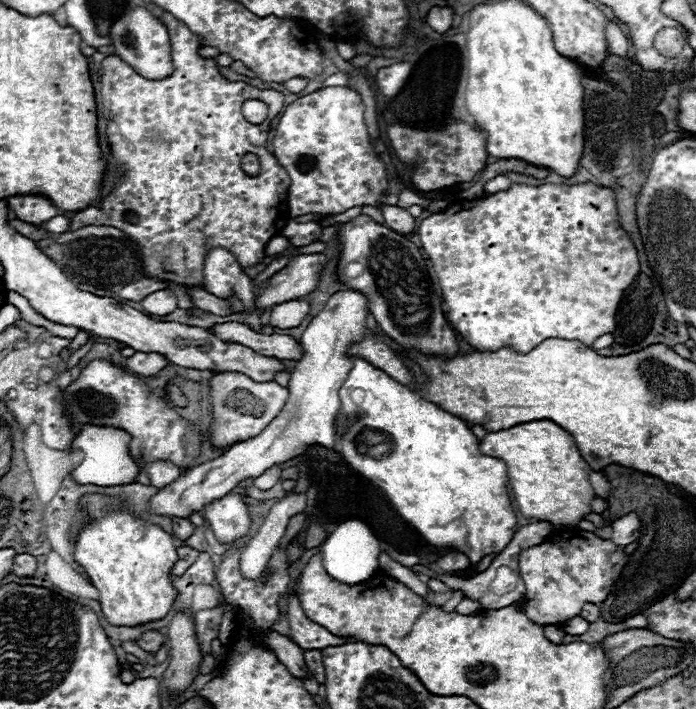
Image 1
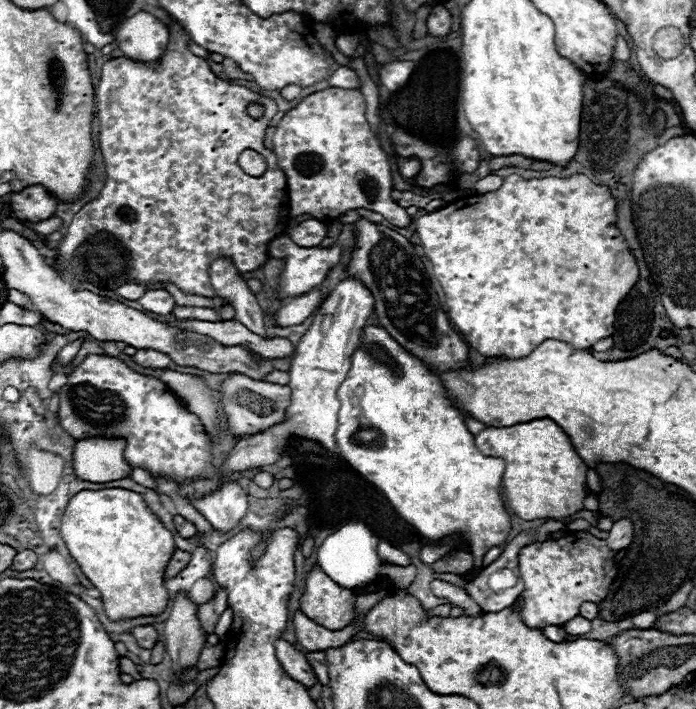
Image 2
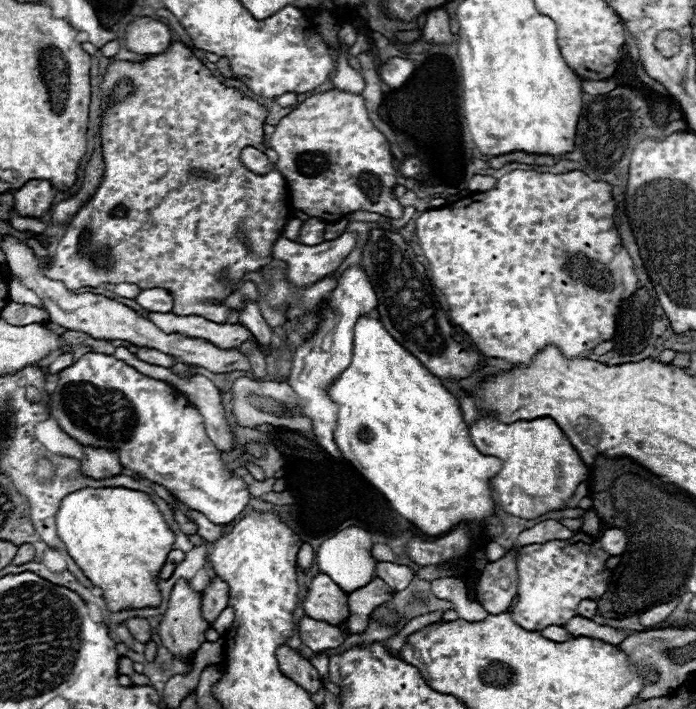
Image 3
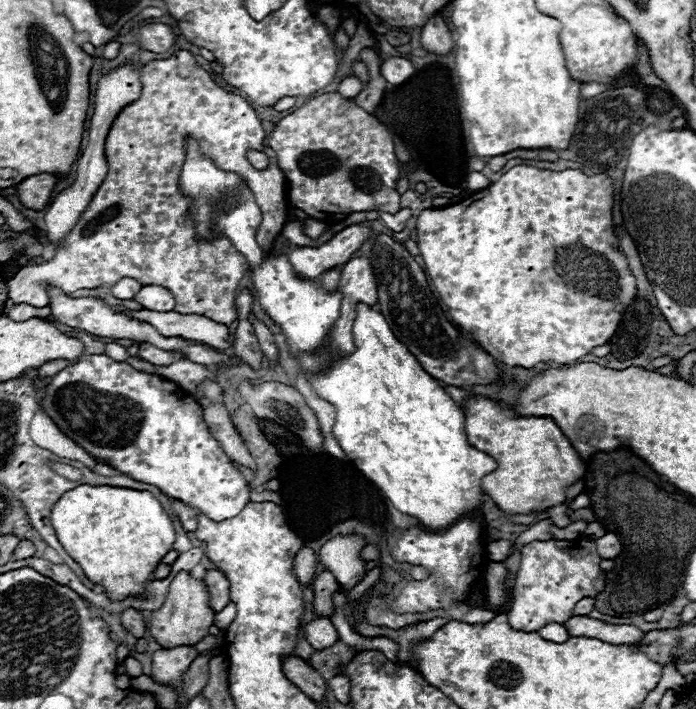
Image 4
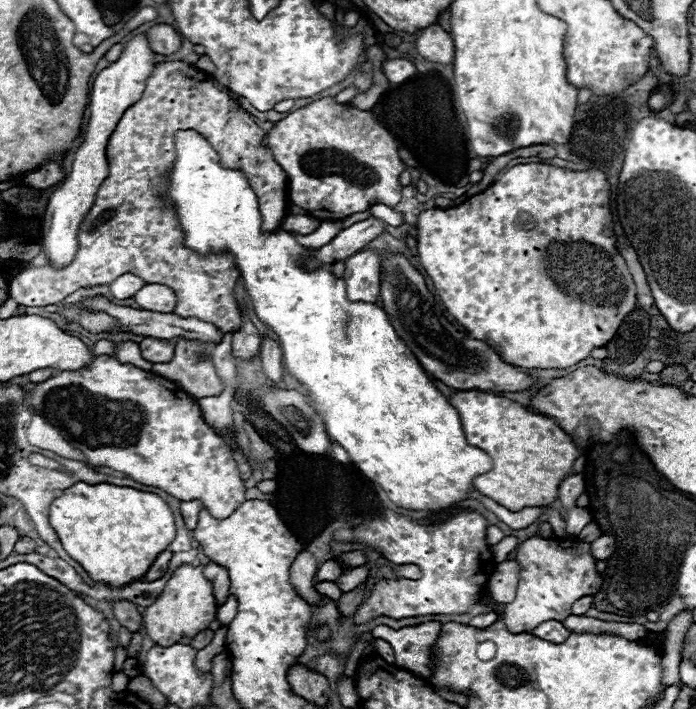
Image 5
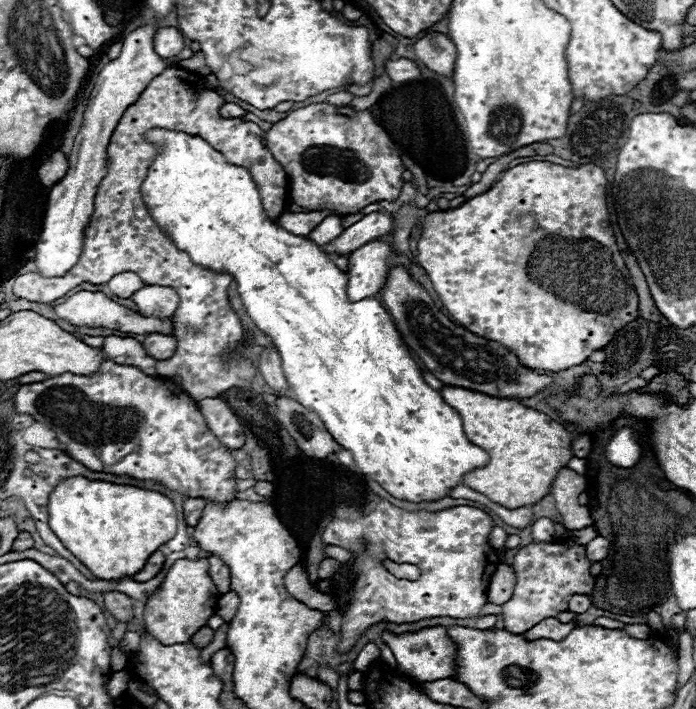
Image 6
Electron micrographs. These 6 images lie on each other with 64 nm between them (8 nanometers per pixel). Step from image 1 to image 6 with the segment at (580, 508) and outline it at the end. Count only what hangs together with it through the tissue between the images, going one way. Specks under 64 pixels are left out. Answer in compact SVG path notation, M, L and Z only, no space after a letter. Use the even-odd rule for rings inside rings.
M444 386L440 392L462 418L466 438L490 454L490 464L472 470L464 476L464 484L504 508L516 510L532 506L550 494L556 474L568 466L574 452L570 450L572 434L552 416L522 406L516 400L484 396L482 392L468 392L466 388Z

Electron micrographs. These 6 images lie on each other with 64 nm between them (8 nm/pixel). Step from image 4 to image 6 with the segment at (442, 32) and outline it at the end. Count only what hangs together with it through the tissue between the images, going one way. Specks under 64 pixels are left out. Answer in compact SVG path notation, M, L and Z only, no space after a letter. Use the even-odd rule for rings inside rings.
M426 32L416 44L414 52L418 60L434 70L436 74L452 76L454 62L456 62L456 46L452 40L440 32Z

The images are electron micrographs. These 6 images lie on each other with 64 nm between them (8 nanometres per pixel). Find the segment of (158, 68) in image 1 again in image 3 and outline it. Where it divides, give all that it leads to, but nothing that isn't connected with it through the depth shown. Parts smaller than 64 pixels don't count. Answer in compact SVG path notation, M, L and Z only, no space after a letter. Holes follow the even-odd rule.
M138 16L124 32L124 46L142 56L156 56L168 48L170 38L170 28L166 24L150 16Z

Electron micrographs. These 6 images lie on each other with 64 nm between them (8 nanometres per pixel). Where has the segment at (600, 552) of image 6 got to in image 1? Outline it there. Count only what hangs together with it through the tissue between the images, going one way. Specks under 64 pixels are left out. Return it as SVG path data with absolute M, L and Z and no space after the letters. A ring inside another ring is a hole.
M622 516L620 520L612 522L612 542L618 546L626 546L634 540L640 538L640 528L642 528L642 520L638 516Z

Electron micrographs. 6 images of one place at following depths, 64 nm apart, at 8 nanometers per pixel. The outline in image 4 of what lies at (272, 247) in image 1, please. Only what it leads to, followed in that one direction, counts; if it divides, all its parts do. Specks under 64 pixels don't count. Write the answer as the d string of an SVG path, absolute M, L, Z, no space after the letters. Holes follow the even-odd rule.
M354 224L344 228L340 234L330 238L320 246L294 246L288 244L282 248L282 254L288 256L294 272L300 278L318 278L328 272L328 268L342 266L350 260L352 252L356 252L362 242L368 238L368 228L362 224Z

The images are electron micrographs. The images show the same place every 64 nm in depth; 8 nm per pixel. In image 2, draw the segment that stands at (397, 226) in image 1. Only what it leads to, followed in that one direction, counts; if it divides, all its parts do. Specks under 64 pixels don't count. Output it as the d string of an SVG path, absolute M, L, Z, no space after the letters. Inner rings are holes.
M326 88L306 96L276 126L272 150L288 178L290 214L310 214L318 220L338 218L348 210L366 208L382 214L390 224L408 228L412 216L392 202L392 174L386 152L368 126L366 104L358 90Z

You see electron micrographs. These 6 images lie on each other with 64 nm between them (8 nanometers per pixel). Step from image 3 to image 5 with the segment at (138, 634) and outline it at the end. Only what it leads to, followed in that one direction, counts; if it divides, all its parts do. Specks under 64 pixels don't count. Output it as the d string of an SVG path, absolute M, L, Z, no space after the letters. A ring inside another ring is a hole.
M116 602L114 606L114 614L118 618L118 622L128 628L132 634L140 632L140 624L142 624L142 616L138 612L138 608L132 602Z

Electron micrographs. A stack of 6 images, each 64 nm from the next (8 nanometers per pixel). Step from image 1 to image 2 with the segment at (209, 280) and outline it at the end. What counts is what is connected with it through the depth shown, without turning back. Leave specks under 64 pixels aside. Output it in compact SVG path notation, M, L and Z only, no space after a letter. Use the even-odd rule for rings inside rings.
M218 258L210 264L210 282L216 290L216 296L232 302L238 322L262 338L268 336L264 312L230 258Z

